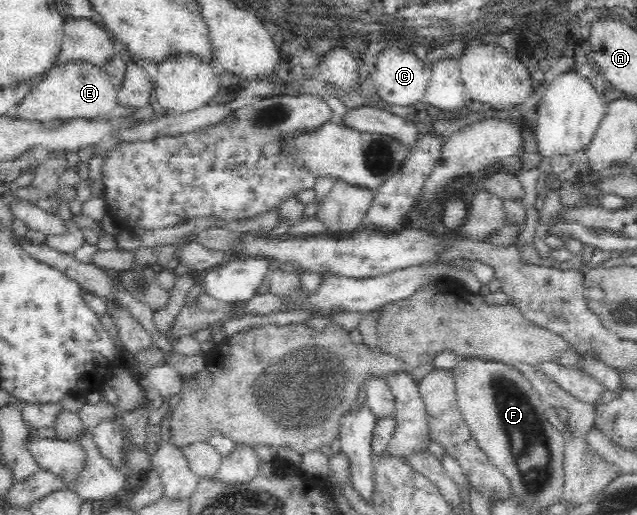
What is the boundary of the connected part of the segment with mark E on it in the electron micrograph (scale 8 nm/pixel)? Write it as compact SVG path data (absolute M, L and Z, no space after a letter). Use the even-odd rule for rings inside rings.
M76 61L56 66L47 77L36 82L18 106L21 121L46 124L52 122L104 121L108 122L112 110L118 107L118 88L111 81L105 67Z

